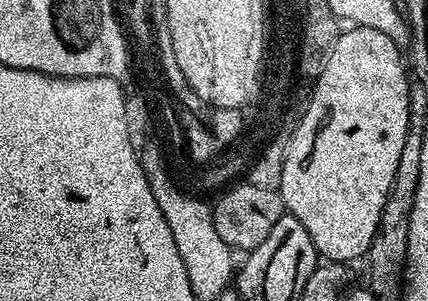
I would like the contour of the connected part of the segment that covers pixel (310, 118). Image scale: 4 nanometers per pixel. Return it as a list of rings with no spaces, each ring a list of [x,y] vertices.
[[[352,26],[349,29],[349,32],[348,29],[341,31],[334,50],[330,50],[329,57],[326,58],[325,68],[320,71],[320,76],[315,79],[315,83],[311,87],[311,95],[304,105],[303,115],[299,119],[299,124],[285,151],[282,182],[278,189],[280,197],[284,200],[287,215],[298,218],[298,222],[302,222],[302,226],[306,226],[306,234],[310,234],[317,253],[328,262],[349,262],[348,260],[356,260],[359,256],[360,259],[367,257],[368,247],[370,242],[374,242],[374,234],[378,230],[378,222],[382,218],[382,206],[386,206],[390,186],[394,186],[394,174],[398,174],[398,158],[402,158],[402,146],[406,146],[406,138],[412,122],[410,72],[406,67],[401,45],[391,40],[386,34],[382,34],[382,30],[359,26]]]

